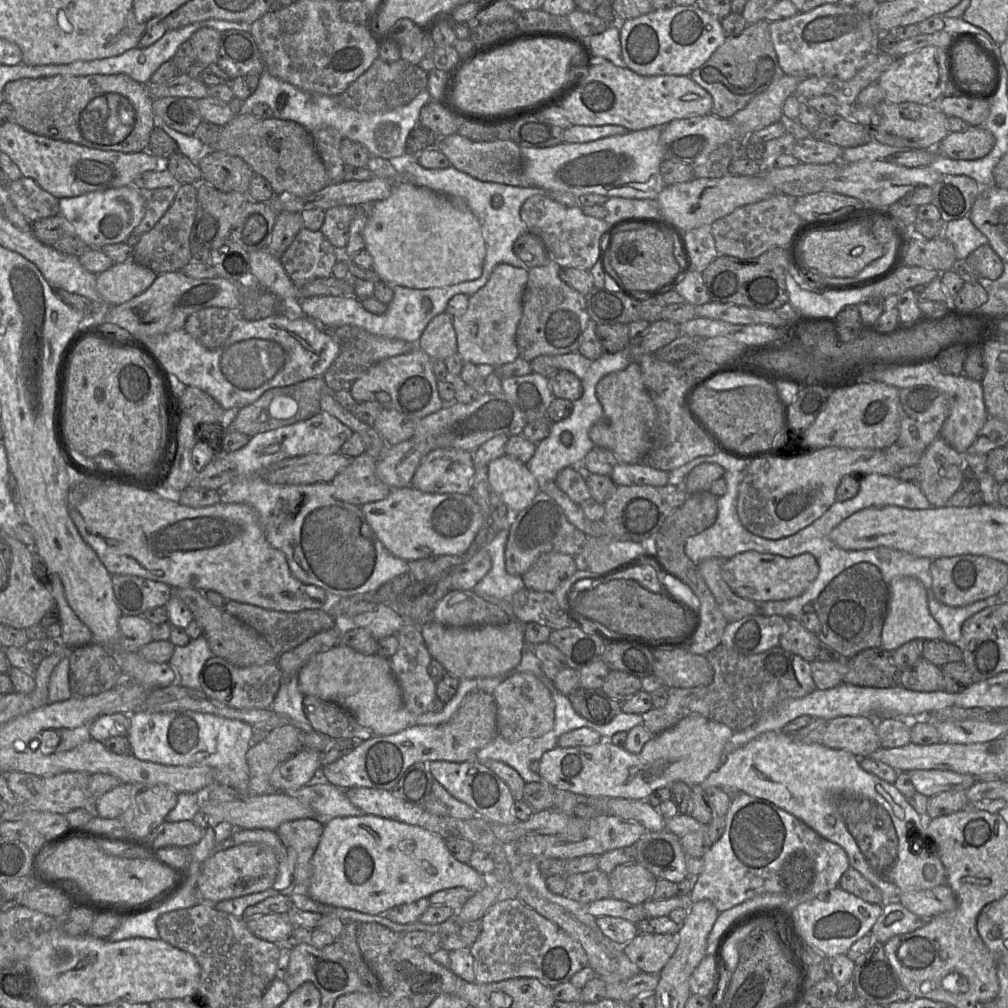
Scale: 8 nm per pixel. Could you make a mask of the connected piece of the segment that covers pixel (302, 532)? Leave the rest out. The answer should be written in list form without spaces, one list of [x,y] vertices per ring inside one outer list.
[[[321,411],[311,418],[257,434],[239,450],[216,452],[232,464],[233,479],[220,489],[222,501],[250,505],[258,515],[270,545],[282,551],[291,573],[303,583],[315,585],[326,593],[341,597],[372,593],[396,576],[409,571],[408,561],[394,556],[377,538],[368,524],[361,506],[352,505],[335,497],[331,483],[309,485],[270,484],[264,479],[264,471],[275,463],[291,457],[310,454],[332,455],[340,453],[342,445],[354,432],[327,412]]]

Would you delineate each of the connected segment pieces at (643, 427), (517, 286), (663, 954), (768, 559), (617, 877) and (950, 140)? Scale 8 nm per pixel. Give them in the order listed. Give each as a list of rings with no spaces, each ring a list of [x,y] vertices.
[[[633,360],[625,369],[604,376],[596,386],[596,396],[604,416],[589,430],[593,444],[611,451],[623,463],[643,462],[651,447],[657,410],[643,383],[639,362]]]
[[[506,263],[498,264],[488,282],[469,297],[467,310],[453,317],[457,354],[464,363],[498,368],[519,357],[516,332],[523,313],[522,299],[527,281],[527,270]]]
[[[640,934],[622,946],[623,953],[641,972],[659,974],[678,946],[677,934]]]
[[[745,551],[725,559],[722,578],[739,597],[763,603],[801,595],[817,578],[819,566],[813,555],[803,553],[791,558],[780,555]]]
[[[638,862],[617,866],[609,874],[612,898],[630,904],[644,904],[652,899],[656,877]]]
[[[971,126],[966,132],[949,132],[937,145],[937,152],[955,160],[985,157],[995,146],[993,134],[982,126]]]

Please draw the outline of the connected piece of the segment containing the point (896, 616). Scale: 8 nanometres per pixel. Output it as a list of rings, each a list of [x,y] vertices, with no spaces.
[[[913,577],[893,580],[890,584],[889,609],[882,629],[880,648],[893,652],[910,640],[943,640],[943,636],[942,627],[930,614],[923,584]]]

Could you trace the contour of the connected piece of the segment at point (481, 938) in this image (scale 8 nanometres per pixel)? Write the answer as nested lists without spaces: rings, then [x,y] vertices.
[[[517,898],[497,901],[480,921],[481,933],[469,948],[469,953],[474,958],[476,983],[495,983],[513,978],[535,978],[552,988],[569,982],[574,974],[588,967],[587,954],[578,941]]]

